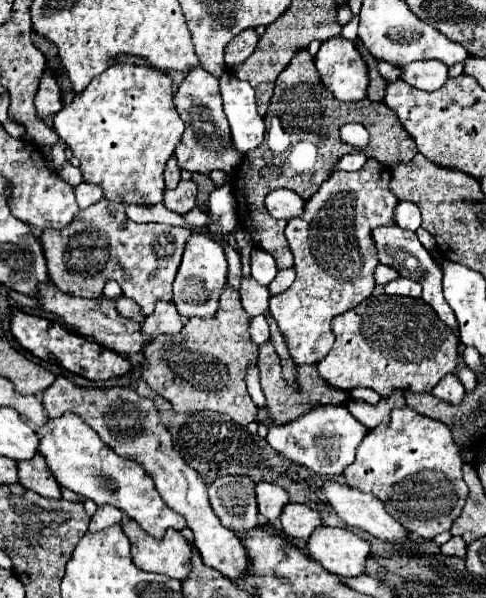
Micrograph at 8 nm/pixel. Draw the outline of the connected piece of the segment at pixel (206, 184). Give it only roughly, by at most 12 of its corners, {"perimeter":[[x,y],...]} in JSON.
{"perimeter":[[192,174],[198,186],[198,206],[204,206],[216,186],[210,176]]}

